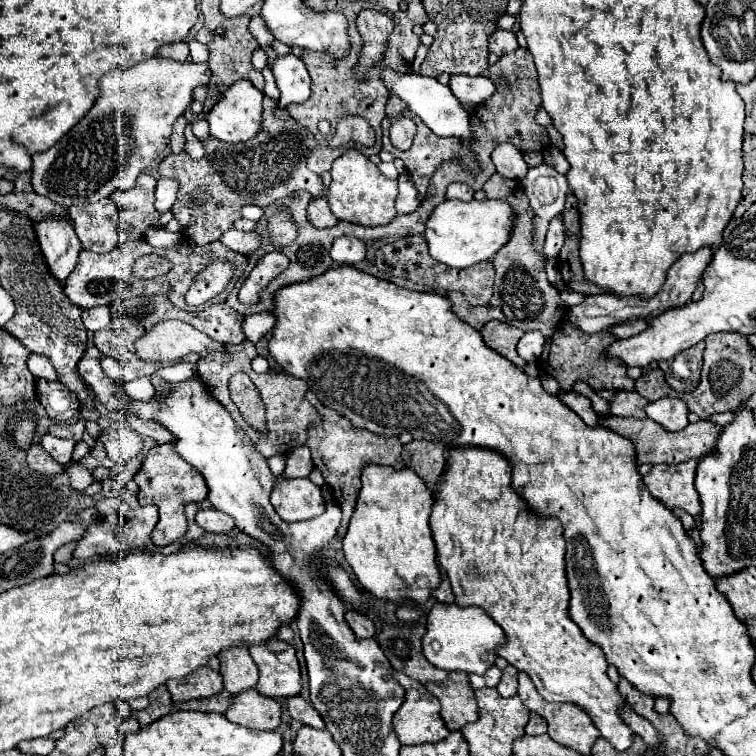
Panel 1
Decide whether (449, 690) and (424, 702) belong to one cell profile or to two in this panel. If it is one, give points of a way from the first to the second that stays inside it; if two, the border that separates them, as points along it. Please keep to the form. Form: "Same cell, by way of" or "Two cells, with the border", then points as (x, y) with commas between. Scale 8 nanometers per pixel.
Two cells, with the border (425, 685), (425, 688), (441, 703), (441, 718), (450, 732)

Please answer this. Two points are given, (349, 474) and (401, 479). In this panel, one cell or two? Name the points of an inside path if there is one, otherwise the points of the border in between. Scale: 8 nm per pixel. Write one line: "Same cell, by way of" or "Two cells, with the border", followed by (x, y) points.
Two cells, with the border (343, 533), (347, 531), (356, 506), (362, 471), (369, 464), (392, 466), (398, 469), (405, 467)

